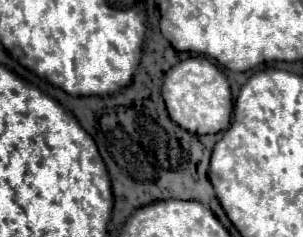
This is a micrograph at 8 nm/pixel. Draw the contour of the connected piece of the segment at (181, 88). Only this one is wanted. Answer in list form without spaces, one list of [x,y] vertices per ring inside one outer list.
[[[194,56],[178,62],[164,74],[162,96],[166,102],[166,110],[170,118],[182,126],[184,130],[202,136],[202,134],[216,134],[230,126],[232,116],[232,94],[226,74],[214,66],[210,60]]]

